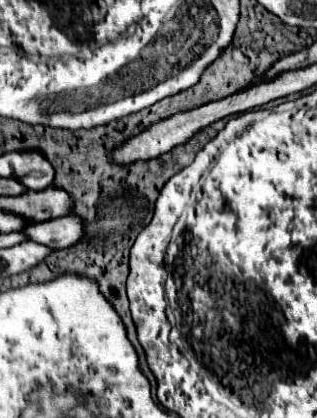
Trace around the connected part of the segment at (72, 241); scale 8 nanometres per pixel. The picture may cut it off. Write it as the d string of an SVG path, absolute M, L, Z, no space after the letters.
M65 215L55 217L41 223L31 223L29 229L25 229L31 241L43 243L51 249L67 249L77 245L85 235L85 225L79 215Z

